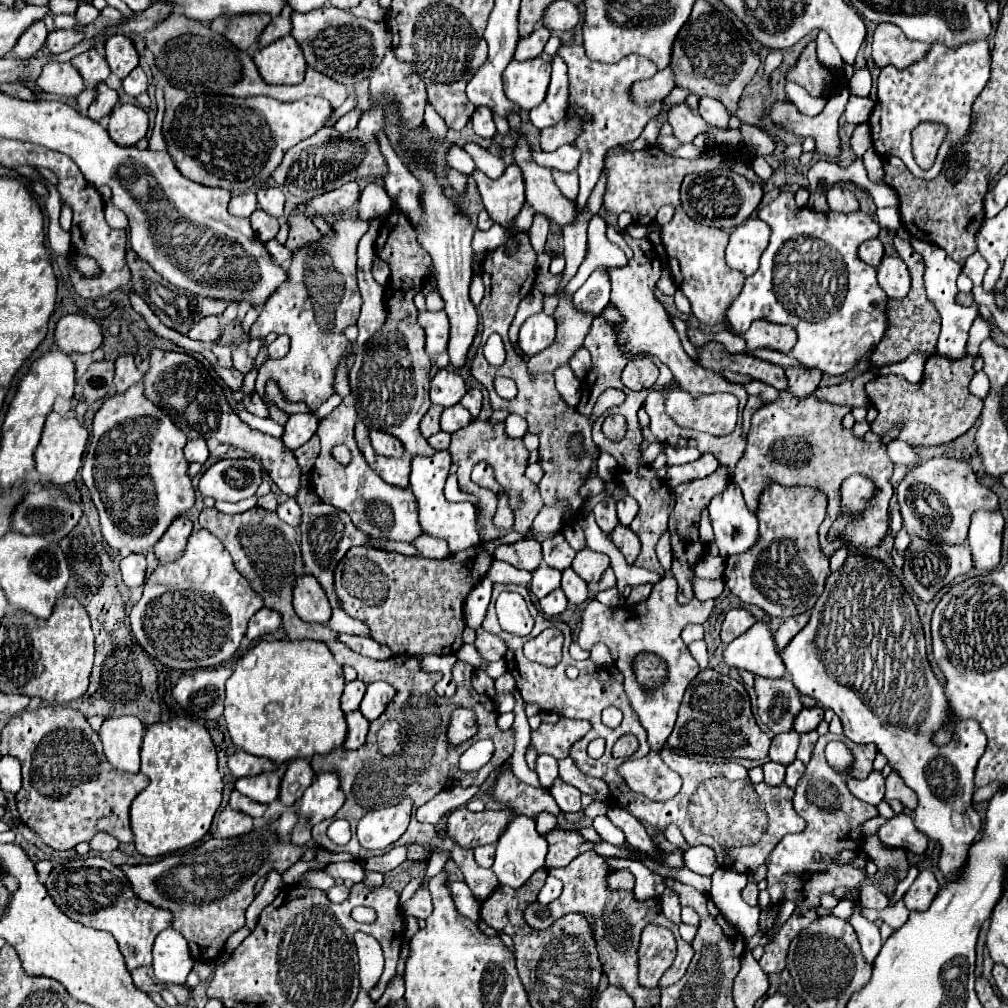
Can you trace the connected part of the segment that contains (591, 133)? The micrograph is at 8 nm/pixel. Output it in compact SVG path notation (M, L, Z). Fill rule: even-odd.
M560 46L558 54L564 58L564 62L568 64L568 80L570 80L570 94L568 94L568 114L578 120L582 132L580 138L576 138L574 146L580 150L580 164L578 164L578 176L580 176L580 194L576 198L576 206L580 210L586 208L590 192L594 190L602 170L604 170L604 156L606 150L616 146L616 144L624 144L624 142L634 142L646 122L658 112L658 108L662 106L660 102L654 102L648 108L640 108L636 106L630 98L628 98L628 88L632 82L636 80L648 80L652 78L658 70L656 66L652 66L652 62L648 62L648 58L638 56L638 54L630 54L624 56L620 62L616 64L602 64L602 62L594 62L584 54L582 46ZM576 108L584 108L590 116L590 120L582 118Z

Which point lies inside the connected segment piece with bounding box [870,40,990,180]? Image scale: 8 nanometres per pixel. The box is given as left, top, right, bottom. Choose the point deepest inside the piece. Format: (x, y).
(943, 86)

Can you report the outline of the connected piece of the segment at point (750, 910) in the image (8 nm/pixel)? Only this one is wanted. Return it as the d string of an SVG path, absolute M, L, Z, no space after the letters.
M718 868L712 874L712 890L710 898L716 904L716 908L724 914L724 918L740 930L744 938L752 938L760 932L760 908L754 908L746 904L740 898L740 890L748 884L748 876L734 872L734 870L722 870Z

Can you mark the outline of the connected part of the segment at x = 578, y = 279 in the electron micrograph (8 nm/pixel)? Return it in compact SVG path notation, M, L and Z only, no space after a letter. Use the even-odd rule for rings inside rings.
M597 214L588 220L588 248L586 248L586 258L580 264L580 270L576 276L564 286L564 290L558 294L544 295L543 312L549 316L554 314L559 301L565 296L572 296L584 282L586 278L596 270L596 268L606 268L606 266L624 266L628 258L624 252L608 242L606 238L606 222Z

